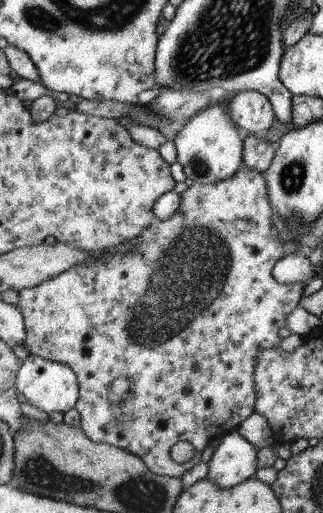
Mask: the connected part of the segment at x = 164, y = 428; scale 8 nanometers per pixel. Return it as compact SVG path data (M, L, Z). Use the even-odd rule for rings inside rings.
M242 165L238 173L230 179L188 186L188 189L180 194L180 209L170 219L154 222L146 231L143 231L142 235L132 241L124 241L112 249L102 250L102 253L106 253L106 257L102 255L102 259L98 259L94 265L86 263L86 265L74 267L72 271L66 271L64 275L59 275L56 279L44 281L40 287L26 288L19 293L18 306L28 326L27 348L29 352L50 359L50 361L68 363L75 368L80 377L80 385L82 385L81 398L76 408L81 414L84 431L93 440L109 443L138 455L156 475L178 477L182 480L182 475L186 475L187 471L200 462L202 450L208 446L208 443L218 441L227 433L237 430L255 413L259 397L257 366L260 361L260 351L282 350L280 337L274 337L274 335L284 325L286 315L298 307L298 301L306 285L305 283L288 285L280 283L275 278L274 267L280 259L284 259L287 251L281 243L278 243L278 233L272 225L272 217L273 205L265 175L252 167ZM124 417L128 417L130 421L128 427L134 427L134 431L122 425ZM179 441L186 441L194 447L193 458L184 465L174 461L170 455L172 447Z

